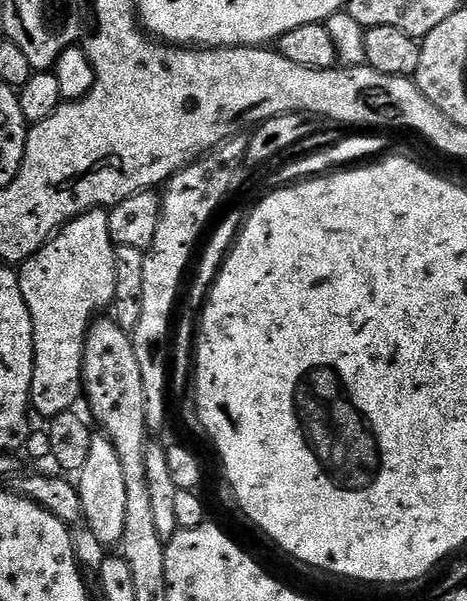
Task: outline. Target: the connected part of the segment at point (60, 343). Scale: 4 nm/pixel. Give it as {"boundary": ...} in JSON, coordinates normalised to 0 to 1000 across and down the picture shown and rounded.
{"boundary":[[[201,346],[178,353],[167,363],[150,363],[96,408],[43,438],[41,461],[49,499],[58,499],[58,519],[66,519],[71,541],[71,631],[62,672],[81,682],[96,699],[156,682],[167,662],[176,661],[173,614],[178,612],[178,579],[191,544],[223,512],[240,511],[246,493],[246,419],[251,409],[238,399],[233,349]]]}

